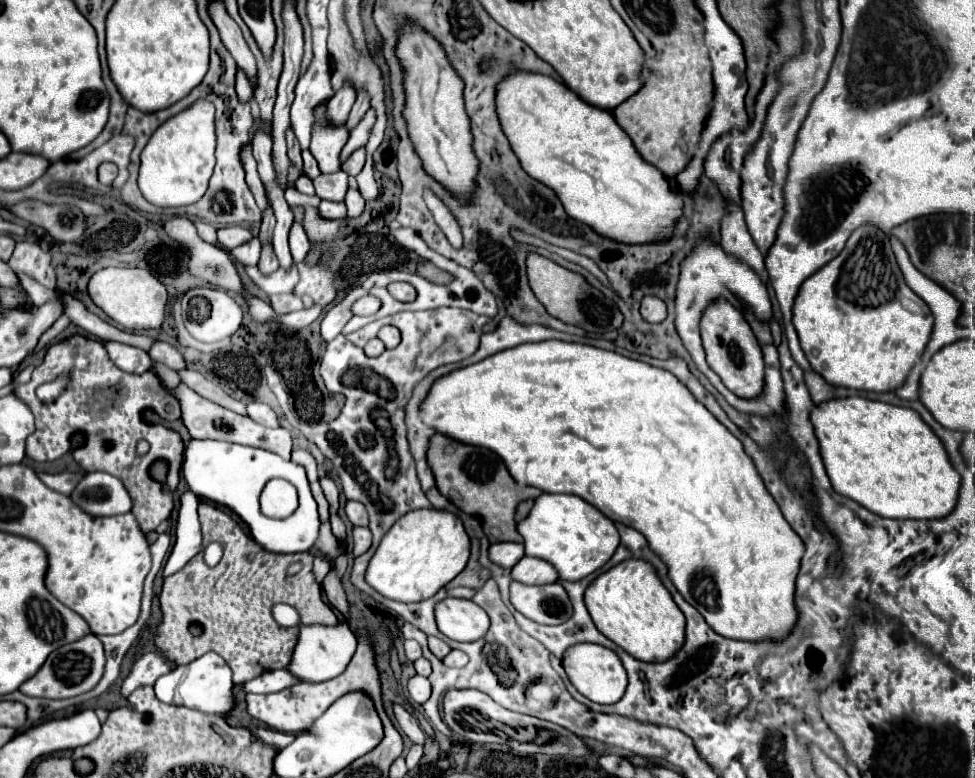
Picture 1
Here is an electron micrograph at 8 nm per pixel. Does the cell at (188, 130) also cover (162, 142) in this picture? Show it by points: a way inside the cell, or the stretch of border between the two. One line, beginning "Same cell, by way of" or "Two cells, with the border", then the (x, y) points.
Same cell, by way of (188, 132)

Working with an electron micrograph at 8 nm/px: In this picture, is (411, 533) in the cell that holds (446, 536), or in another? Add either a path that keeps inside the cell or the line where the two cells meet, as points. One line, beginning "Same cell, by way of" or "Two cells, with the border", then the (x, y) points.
Same cell, by way of (443, 520)

